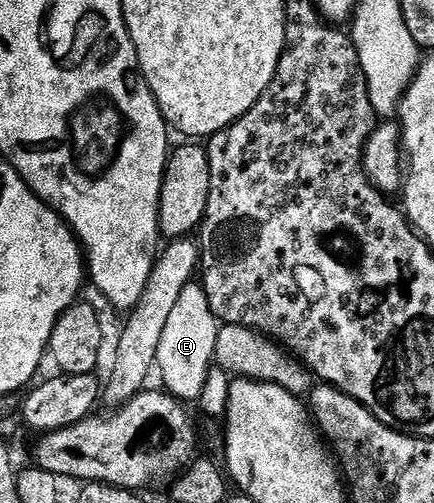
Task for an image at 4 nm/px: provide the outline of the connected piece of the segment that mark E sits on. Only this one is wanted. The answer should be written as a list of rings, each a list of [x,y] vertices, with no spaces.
[[[202,284],[187,285],[170,312],[155,361],[158,375],[163,376],[162,388],[172,397],[184,403],[198,402],[205,388],[206,377],[213,368],[220,328],[221,322],[209,311]]]

